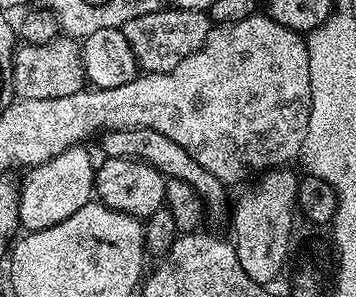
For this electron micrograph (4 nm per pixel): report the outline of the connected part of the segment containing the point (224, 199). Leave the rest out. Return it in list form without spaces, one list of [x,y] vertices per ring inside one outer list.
[[[139,127],[138,129],[118,129],[117,131],[106,131],[99,136],[100,147],[103,153],[110,159],[136,159],[139,163],[150,165],[154,169],[158,169],[160,174],[173,179],[181,179],[186,181],[198,193],[198,197],[204,202],[204,210],[209,216],[212,215],[216,219],[225,218],[226,212],[230,207],[230,199],[228,203],[228,195],[226,185],[218,177],[214,177],[214,173],[210,173],[206,169],[202,169],[202,165],[198,165],[198,161],[194,161],[192,157],[180,145],[170,141],[170,137],[166,137],[163,133],[158,133],[155,129],[146,129]]]

